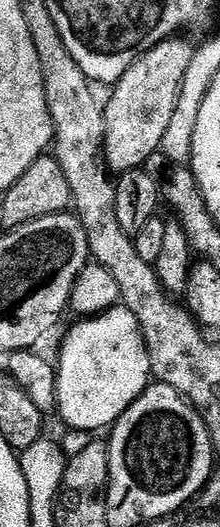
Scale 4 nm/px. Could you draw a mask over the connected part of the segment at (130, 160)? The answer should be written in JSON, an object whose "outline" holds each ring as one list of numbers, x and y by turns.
{"outline":[[180,37,163,39,158,46,150,49,145,55,140,55,130,69,111,88,112,96,108,103,103,104,104,113,104,149,103,162,109,172,123,173,135,171,145,166,144,162,151,160,160,151,162,137,166,137,166,128,170,126,170,117,174,117,174,105,178,105,178,93,182,85,182,77,186,77,186,69,190,69,193,44,183,43]]}

